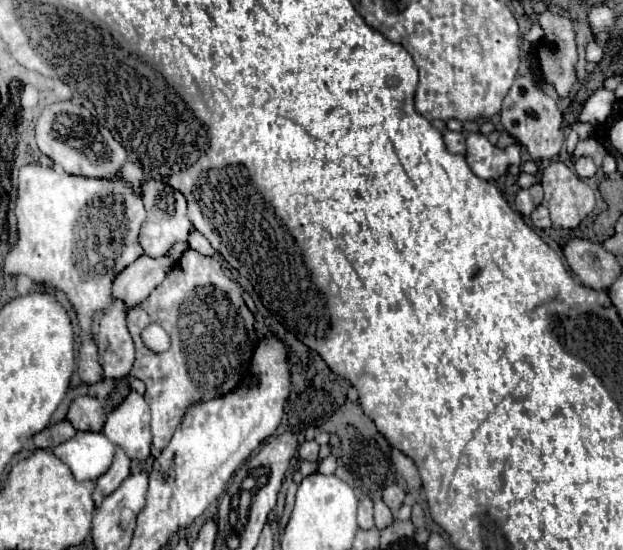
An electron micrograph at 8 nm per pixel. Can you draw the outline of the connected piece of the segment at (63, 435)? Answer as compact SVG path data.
M61 421L61 423L57 423L57 425L53 425L53 427L43 429L41 433L37 433L37 435L33 437L33 443L35 443L35 447L39 447L39 449L51 451L55 445L71 439L75 433L77 433L77 431L75 431L75 427L73 427L69 421Z

